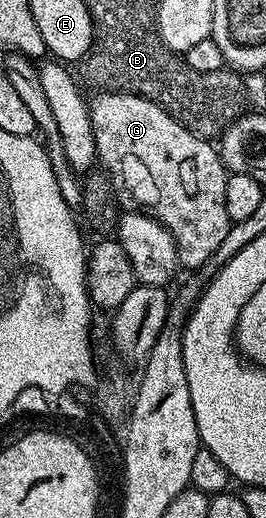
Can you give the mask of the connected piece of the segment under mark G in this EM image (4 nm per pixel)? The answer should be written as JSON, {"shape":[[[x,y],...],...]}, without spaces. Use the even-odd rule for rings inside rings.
{"shape":[[[99,90],[95,99],[89,100],[90,120],[92,121],[92,133],[96,137],[96,149],[98,150],[98,163],[101,170],[109,176],[109,181],[115,192],[121,198],[126,198],[130,205],[133,205],[139,211],[145,211],[151,215],[156,221],[160,221],[172,233],[172,237],[176,241],[176,249],[178,250],[178,262],[183,268],[186,267],[202,267],[207,262],[213,260],[220,241],[224,241],[224,237],[228,234],[231,221],[226,212],[224,205],[224,189],[226,188],[226,176],[228,174],[226,166],[222,163],[222,157],[219,148],[213,142],[198,138],[184,125],[180,125],[169,113],[164,110],[159,103],[153,103],[150,99],[145,99],[143,95],[130,95],[124,91],[108,91]]]}

